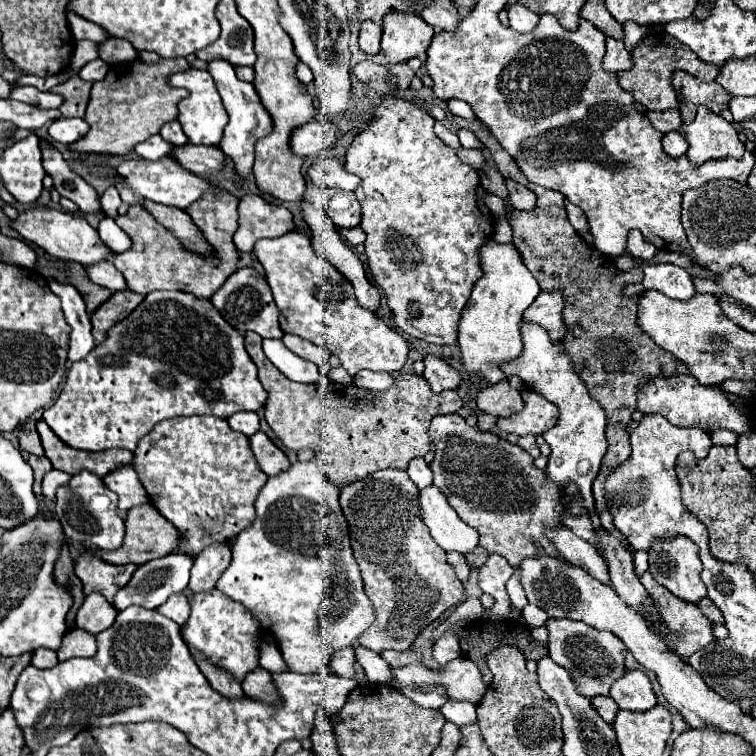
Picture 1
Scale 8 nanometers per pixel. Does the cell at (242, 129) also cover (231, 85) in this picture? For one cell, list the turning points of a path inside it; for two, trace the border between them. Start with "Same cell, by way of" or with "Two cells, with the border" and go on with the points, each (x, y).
Same cell, by way of (239, 98)

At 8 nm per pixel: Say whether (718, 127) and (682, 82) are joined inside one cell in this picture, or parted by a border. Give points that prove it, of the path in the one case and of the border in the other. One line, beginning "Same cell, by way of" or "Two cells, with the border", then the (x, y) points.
Two cells, with the border (683, 122), (692, 122), (695, 119), (697, 108), (700, 105), (706, 106), (708, 107), (708, 109), (711, 109), (714, 113), (720, 114)

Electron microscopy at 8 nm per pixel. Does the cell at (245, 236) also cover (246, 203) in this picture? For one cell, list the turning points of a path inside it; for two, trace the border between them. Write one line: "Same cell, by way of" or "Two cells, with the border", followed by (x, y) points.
Same cell, by way of (246, 220)

